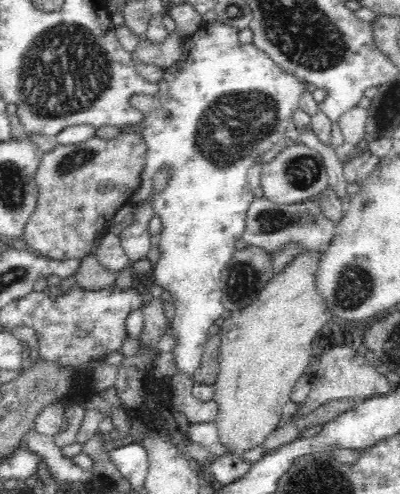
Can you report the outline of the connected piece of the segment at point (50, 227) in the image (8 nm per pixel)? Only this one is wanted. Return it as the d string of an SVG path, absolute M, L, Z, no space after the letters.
M138 127L128 128L126 131L118 131L112 137L104 137L94 133L90 138L80 142L79 144L70 145L56 145L49 152L45 152L42 157L41 164L39 165L36 174L36 184L39 186L39 196L37 200L36 210L27 224L26 232L24 232L24 238L21 239L21 245L28 251L48 257L52 259L65 259L77 256L82 256L87 250L95 248L93 240L97 236L98 231L103 228L104 224L110 224L115 212L118 211L122 206L130 203L132 195L140 186L142 182L142 174L145 170L147 160L147 144L144 135L140 133Z

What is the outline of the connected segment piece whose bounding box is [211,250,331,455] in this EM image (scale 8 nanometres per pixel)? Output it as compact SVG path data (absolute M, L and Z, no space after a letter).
M312 250L296 258L282 274L274 276L264 286L250 306L231 311L220 327L220 362L216 382L211 385L214 387L212 401L218 405L213 424L216 425L217 441L228 455L242 455L264 445L268 436L280 427L283 405L291 400L292 388L313 361L312 340L331 316L313 287L316 255L319 251Z

